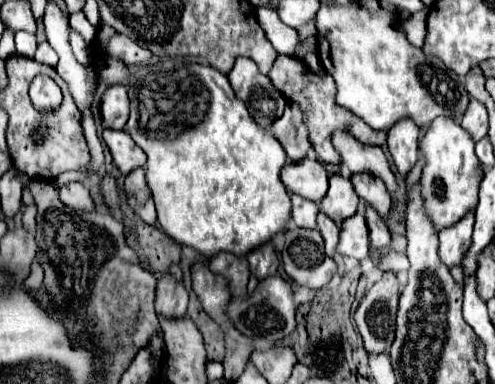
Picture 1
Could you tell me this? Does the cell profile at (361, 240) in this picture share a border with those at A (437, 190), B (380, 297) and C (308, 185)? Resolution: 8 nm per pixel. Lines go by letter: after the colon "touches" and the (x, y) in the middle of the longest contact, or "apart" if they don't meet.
A: apart
B: apart
C: apart

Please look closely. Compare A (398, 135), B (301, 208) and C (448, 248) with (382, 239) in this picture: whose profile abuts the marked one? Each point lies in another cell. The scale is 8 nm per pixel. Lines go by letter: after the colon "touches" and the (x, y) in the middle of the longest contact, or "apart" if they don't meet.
A: apart
B: apart
C: apart

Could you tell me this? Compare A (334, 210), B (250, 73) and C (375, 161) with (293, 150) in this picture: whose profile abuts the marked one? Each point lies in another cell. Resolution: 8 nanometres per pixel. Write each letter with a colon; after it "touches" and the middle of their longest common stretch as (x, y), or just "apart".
A: apart
B: touches (280, 116)
C: apart

